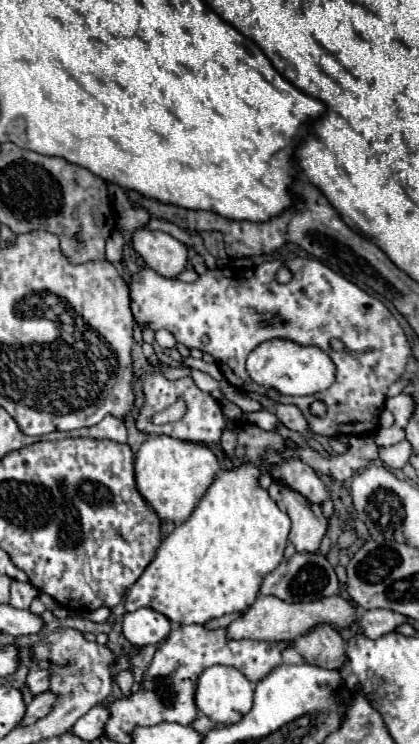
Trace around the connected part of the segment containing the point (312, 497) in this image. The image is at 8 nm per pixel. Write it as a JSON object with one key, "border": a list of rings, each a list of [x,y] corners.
{"border":[[[288,460],[288,462],[280,464],[272,472],[272,478],[282,480],[292,490],[304,494],[310,502],[322,502],[328,496],[326,484],[318,478],[318,474],[308,464],[304,464],[300,460]]]}

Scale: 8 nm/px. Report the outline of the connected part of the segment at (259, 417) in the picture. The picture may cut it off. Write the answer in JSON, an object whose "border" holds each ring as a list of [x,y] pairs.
{"border":[[[264,408],[258,410],[258,412],[244,412],[244,420],[256,424],[256,426],[262,428],[262,430],[274,430],[274,428],[280,424],[278,418],[276,418],[272,412],[264,410]]]}

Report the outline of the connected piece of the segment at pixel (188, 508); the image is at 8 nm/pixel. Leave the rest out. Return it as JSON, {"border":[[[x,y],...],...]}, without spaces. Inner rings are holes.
{"border":[[[148,436],[136,452],[136,486],[162,520],[184,522],[198,506],[220,470],[220,460],[210,446],[172,436]]]}

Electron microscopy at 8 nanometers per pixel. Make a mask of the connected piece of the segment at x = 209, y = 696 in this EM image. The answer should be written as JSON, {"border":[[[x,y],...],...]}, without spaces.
{"border":[[[212,666],[208,668],[200,678],[198,678],[198,690],[196,690],[196,702],[198,710],[212,718],[214,722],[222,726],[232,726],[244,718],[244,714],[250,712],[252,706],[252,694],[254,694],[254,684],[246,680],[242,672],[230,666]]]}

